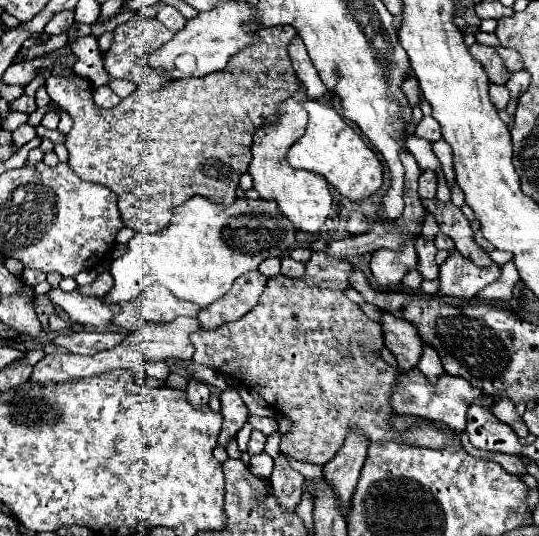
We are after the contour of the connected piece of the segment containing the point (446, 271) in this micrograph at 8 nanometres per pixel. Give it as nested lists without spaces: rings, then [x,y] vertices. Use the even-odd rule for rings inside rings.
[[[452,250],[448,260],[440,266],[440,292],[446,300],[464,302],[472,300],[484,286],[492,284],[500,276],[500,266],[476,266],[468,262],[458,250]]]

